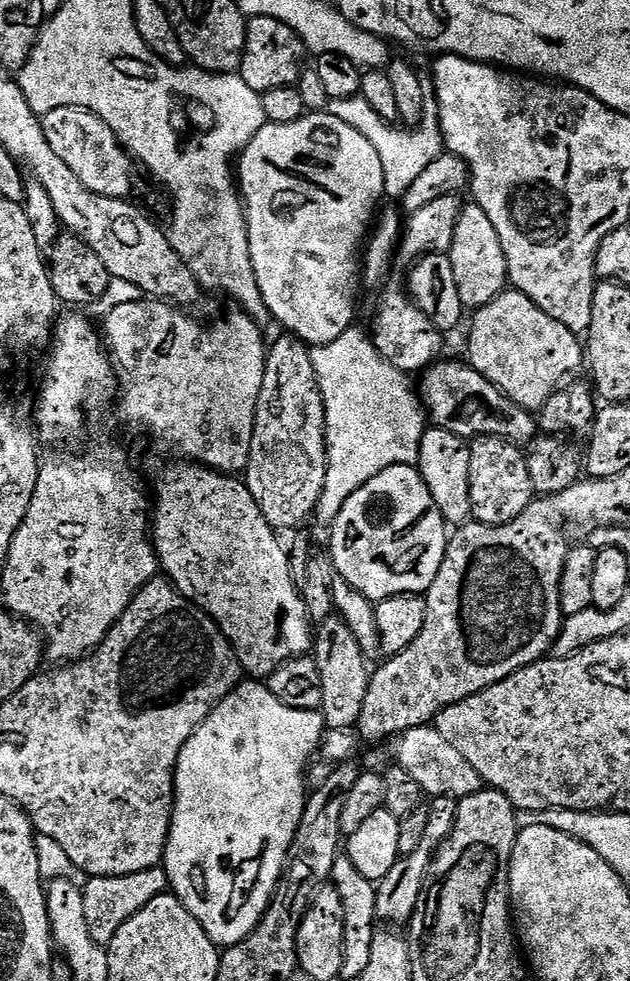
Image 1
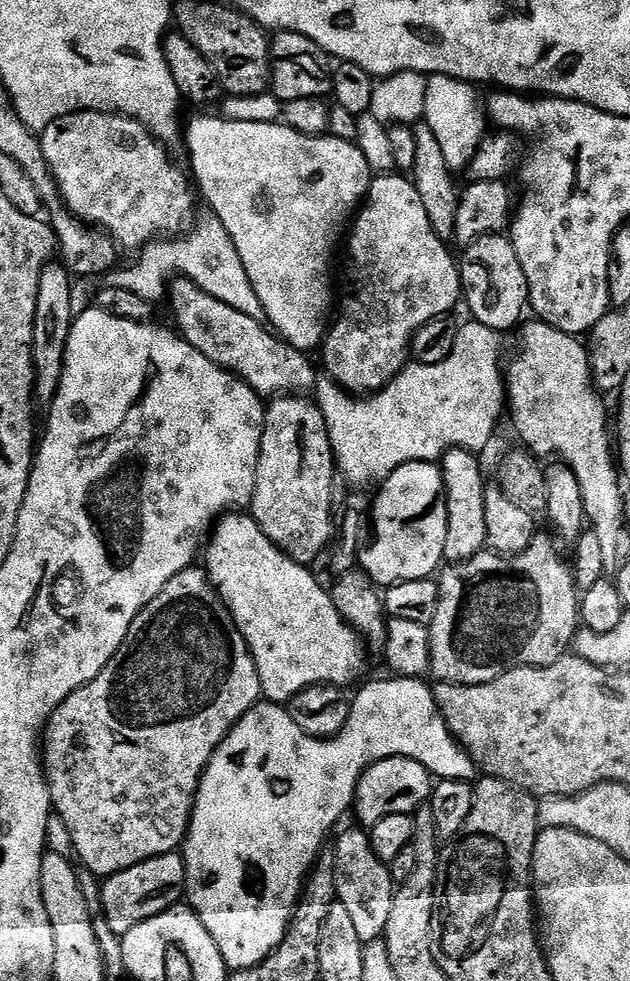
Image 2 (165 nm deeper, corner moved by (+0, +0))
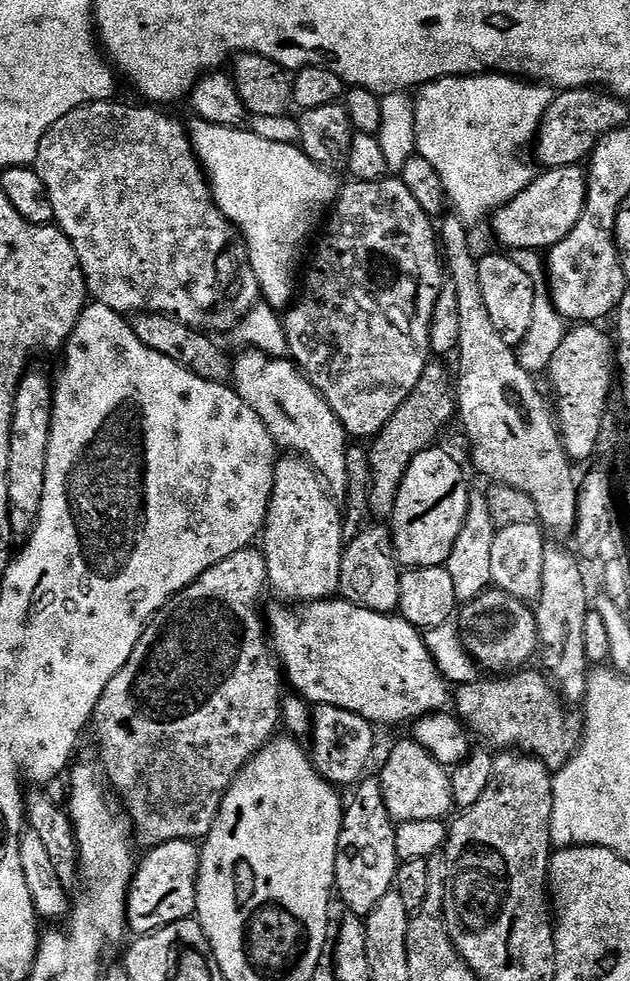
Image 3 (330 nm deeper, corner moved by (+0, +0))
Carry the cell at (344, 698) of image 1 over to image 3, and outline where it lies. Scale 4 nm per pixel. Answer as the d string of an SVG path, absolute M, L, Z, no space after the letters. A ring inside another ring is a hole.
M368 528L365 532L358 533L353 540L351 537L344 545L340 559L339 599L349 600L351 604L366 610L395 613L400 607L401 575L398 561L392 553L389 529Z

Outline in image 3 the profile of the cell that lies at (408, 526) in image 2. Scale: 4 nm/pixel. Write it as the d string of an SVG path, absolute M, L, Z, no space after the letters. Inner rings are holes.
M440 446L419 452L400 483L395 506L390 509L392 552L405 569L439 568L447 565L450 550L468 513L470 491L464 485L460 464Z

